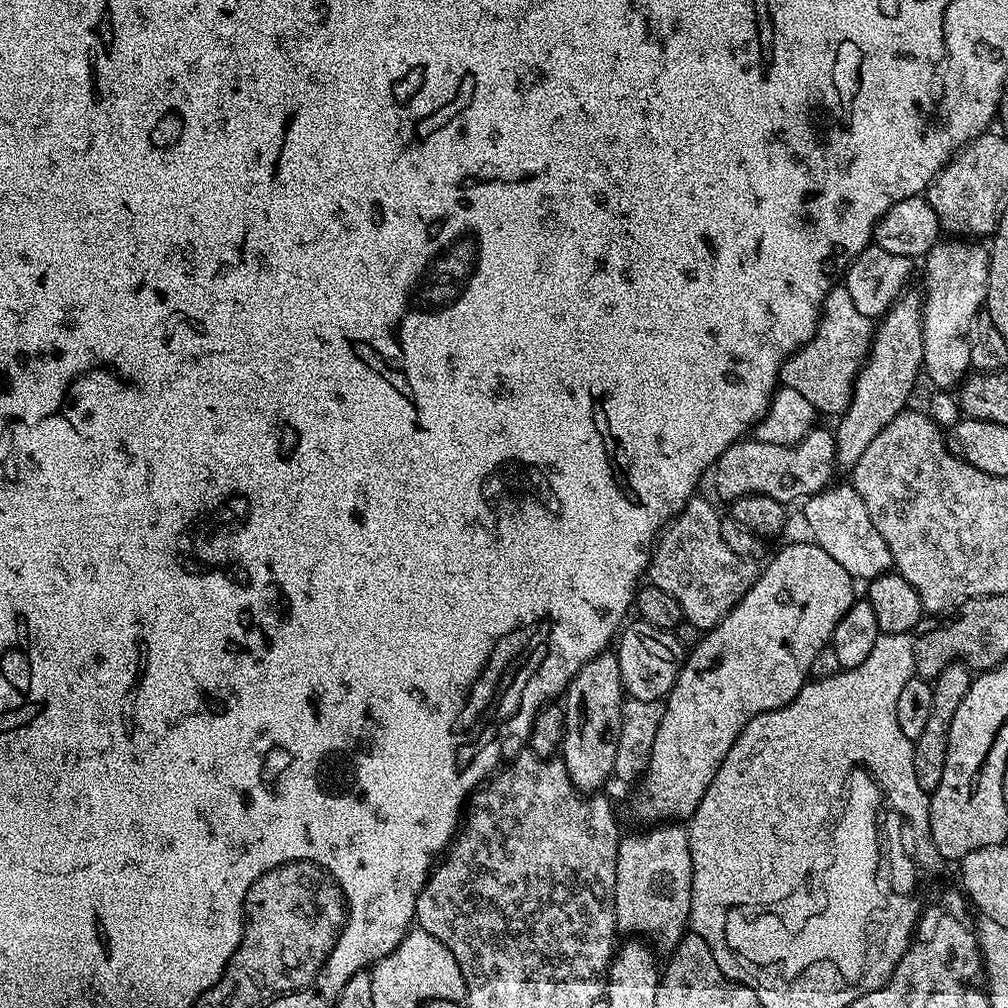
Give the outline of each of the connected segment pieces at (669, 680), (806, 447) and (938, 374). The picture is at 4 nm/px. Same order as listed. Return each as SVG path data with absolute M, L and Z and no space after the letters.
M643 622L635 623L629 623L623 629L614 648L624 691L633 700L664 700L678 678L680 665L686 659L686 649L671 631Z
M823 426L813 428L794 445L774 446L758 442L754 438L741 438L716 460L714 465L716 492L725 502L743 496L765 496L788 506L791 505L791 500L800 502L813 496L815 492L824 491L826 485L833 479L831 476L835 468L836 438Z
M944 238L923 257L924 292L922 311L924 314L925 377L932 379L932 388L952 390L969 375L970 339L976 317L985 307L984 299L988 289L988 248L980 242L969 242L964 238Z

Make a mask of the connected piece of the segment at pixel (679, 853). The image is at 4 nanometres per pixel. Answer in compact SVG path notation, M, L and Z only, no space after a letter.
M660 822L649 832L632 832L621 835L620 845L618 846L618 858L616 859L616 926L621 933L632 932L633 937L643 938L653 949L661 948L664 954L671 953L672 949L679 944L689 927L688 915L690 914L690 902L692 901L692 863L690 862L690 842L688 841L687 827L681 826L676 822Z

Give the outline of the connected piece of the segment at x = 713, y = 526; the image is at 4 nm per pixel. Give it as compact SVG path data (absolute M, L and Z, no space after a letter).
M700 499L688 500L682 511L664 525L652 549L646 576L647 579L652 579L649 580L651 587L666 590L670 598L678 601L685 620L701 630L707 630L714 627L750 590L758 575L758 564L756 560L738 558L738 554L734 554L734 550L730 550L730 546L722 542L721 513L716 513L716 508L710 501Z

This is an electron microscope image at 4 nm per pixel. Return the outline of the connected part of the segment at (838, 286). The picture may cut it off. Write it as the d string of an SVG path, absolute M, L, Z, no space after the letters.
M837 282L828 289L824 306L820 310L820 321L816 332L797 352L792 353L780 368L779 383L790 390L798 390L810 406L816 408L817 413L824 412L831 418L839 417L850 406L852 401L852 387L856 376L860 373L860 365L867 360L869 352L872 351L872 334L874 331L873 317L866 314L858 314L854 310L854 302L850 302L850 294L844 289L843 283Z

